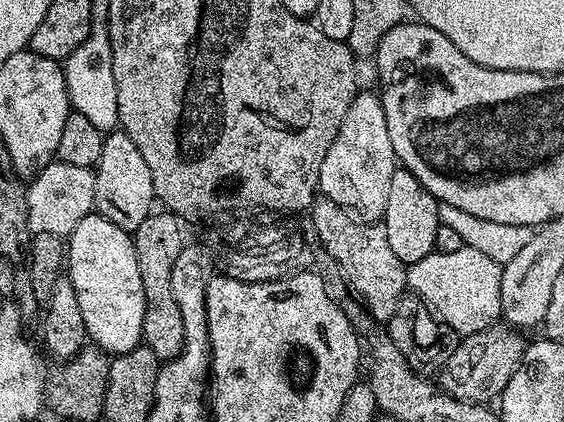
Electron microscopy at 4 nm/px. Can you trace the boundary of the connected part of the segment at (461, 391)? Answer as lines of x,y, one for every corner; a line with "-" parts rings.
497,323
477,334
465,336
450,359
438,371
439,388
459,401
487,404
497,400
521,365
526,341
515,328

